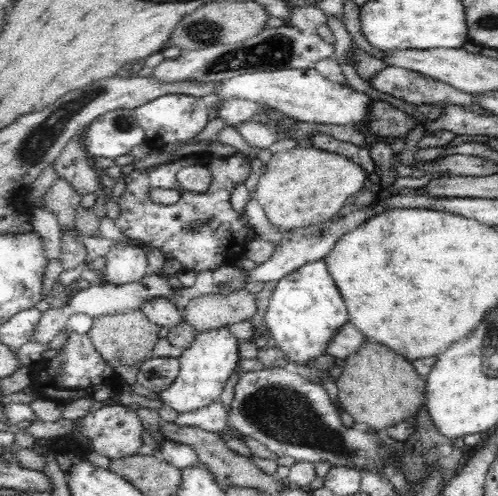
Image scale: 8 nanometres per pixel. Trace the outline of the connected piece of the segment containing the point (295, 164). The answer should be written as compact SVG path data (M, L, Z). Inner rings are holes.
M296 145L271 156L265 173L258 180L255 198L268 220L284 233L326 222L364 189L367 178L367 172L343 154Z

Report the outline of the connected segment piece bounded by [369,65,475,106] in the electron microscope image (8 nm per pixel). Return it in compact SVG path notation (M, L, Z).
M388 66L378 72L369 85L384 94L403 100L412 105L435 105L449 102L452 105L470 106L475 96L468 92L462 92L445 84L422 76L418 72L399 68L399 66Z

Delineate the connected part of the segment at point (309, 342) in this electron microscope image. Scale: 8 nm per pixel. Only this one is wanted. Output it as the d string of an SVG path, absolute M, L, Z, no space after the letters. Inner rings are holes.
M324 259L316 260L298 267L294 272L284 275L277 281L277 285L270 294L267 311L264 317L265 335L279 352L280 356L288 362L288 368L295 371L309 373L308 360L326 354L330 336L348 323L348 310L345 300L341 297L333 278L329 276Z

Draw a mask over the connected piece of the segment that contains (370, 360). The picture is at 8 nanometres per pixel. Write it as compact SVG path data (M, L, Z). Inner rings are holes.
M366 342L360 352L344 358L342 368L342 373L335 380L339 391L338 402L357 424L385 431L398 422L413 418L426 404L427 377L418 375L406 358L394 354L386 346Z

